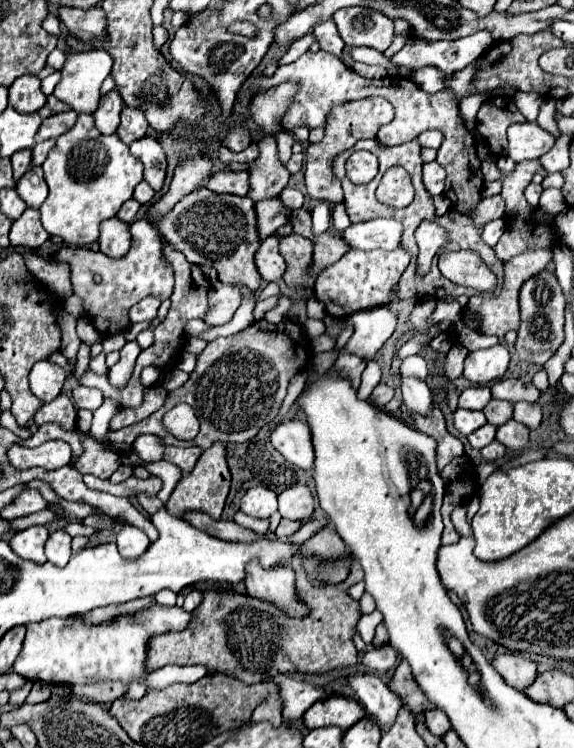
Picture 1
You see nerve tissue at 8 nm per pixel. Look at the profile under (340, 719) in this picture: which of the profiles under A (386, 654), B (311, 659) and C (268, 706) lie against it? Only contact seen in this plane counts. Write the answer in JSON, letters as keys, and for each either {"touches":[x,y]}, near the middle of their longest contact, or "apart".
{"A":"apart","B":"apart","C":"apart"}

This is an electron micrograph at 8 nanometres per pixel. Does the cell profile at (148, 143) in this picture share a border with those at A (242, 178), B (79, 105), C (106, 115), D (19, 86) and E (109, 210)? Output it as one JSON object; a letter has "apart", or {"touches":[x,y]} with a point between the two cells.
{"A":"apart","B":"apart","C":"apart","D":"apart","E":{"touches":[138,160]}}

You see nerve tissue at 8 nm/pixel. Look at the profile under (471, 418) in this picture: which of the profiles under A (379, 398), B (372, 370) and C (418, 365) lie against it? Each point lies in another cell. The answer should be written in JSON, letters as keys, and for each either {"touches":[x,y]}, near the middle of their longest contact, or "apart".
{"A":"apart","B":"apart","C":"apart"}

